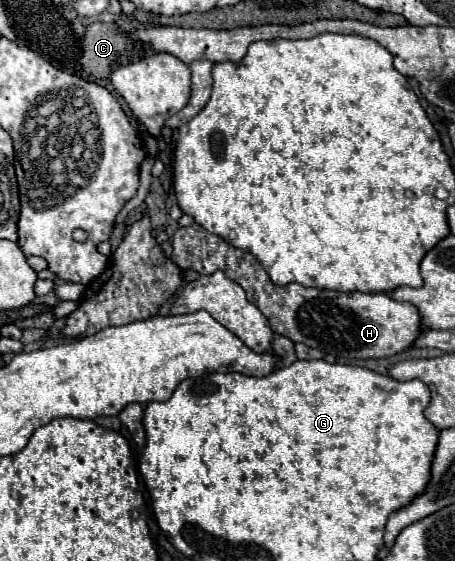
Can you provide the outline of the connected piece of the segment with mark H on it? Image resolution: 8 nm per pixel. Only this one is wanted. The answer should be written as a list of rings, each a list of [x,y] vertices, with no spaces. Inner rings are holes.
[[[198,223],[180,227],[172,237],[172,245],[172,261],[182,269],[194,269],[200,275],[222,269],[232,281],[236,281],[246,291],[248,301],[254,303],[270,321],[274,333],[284,335],[294,343],[320,349],[340,361],[390,357],[408,349],[422,329],[418,309],[412,303],[394,301],[386,293],[342,293],[304,287],[300,283],[290,283],[286,287],[274,285],[262,263],[250,251],[232,247]]]

